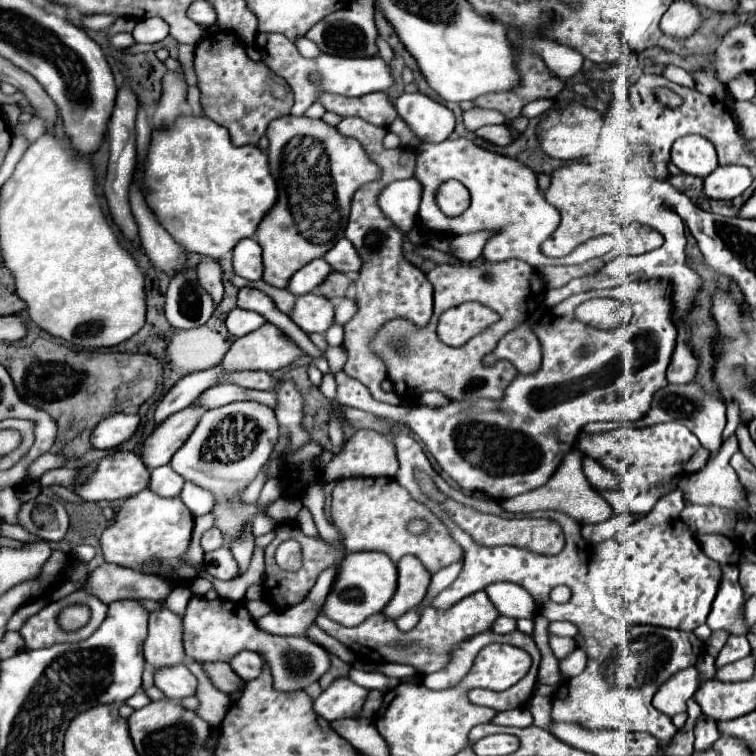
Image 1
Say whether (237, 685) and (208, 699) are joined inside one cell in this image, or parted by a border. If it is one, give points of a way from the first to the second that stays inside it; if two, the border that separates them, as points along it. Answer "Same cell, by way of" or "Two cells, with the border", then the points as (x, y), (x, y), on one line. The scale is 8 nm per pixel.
Two cells, with the border (202, 665), (203, 670), (209, 675), (211, 682), (213, 682), (213, 684), (219, 690), (222, 690), (223, 692), (225, 692), (225, 694), (229, 695)

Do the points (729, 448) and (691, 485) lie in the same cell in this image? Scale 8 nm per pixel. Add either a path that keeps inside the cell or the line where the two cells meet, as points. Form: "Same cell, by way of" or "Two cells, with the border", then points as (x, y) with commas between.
Same cell, by way of (713, 471)

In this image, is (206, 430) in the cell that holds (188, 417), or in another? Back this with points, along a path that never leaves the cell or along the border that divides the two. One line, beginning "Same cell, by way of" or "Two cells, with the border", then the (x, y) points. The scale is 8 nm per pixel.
Two cells, with the border (168, 465), (175, 452), (189, 439), (192, 431), (195, 430), (199, 420), (208, 409)

